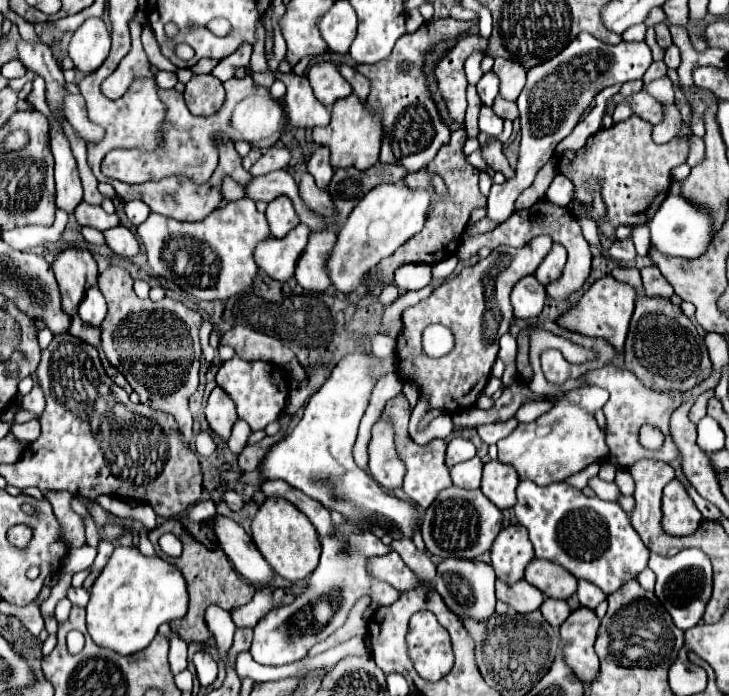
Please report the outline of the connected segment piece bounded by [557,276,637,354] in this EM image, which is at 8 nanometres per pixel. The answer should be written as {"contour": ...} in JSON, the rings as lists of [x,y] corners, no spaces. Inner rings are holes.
{"contour":[[[601,278],[597,280],[583,296],[581,300],[571,306],[565,314],[561,314],[557,318],[557,324],[565,330],[573,330],[573,332],[581,332],[587,336],[601,336],[605,340],[609,340],[617,352],[623,352],[623,342],[627,336],[627,326],[635,308],[635,298],[637,298],[637,290],[631,288],[629,284],[621,284],[615,278]]]}

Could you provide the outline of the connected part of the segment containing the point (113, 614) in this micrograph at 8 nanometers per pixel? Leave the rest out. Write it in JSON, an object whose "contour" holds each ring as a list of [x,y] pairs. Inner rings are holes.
{"contour":[[[117,546],[91,588],[87,630],[95,644],[129,656],[147,648],[161,624],[183,618],[187,604],[187,584],[177,566],[159,556],[143,556],[137,548]]]}

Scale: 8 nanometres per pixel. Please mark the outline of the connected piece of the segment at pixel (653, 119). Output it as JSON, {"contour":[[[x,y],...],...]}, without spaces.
{"contour":[[[645,90],[629,96],[627,104],[631,106],[633,114],[637,114],[643,120],[647,120],[649,124],[657,126],[657,124],[663,122],[663,106],[657,100],[653,100]]]}

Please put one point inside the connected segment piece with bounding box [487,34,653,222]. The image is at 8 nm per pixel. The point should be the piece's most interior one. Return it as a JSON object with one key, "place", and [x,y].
{"place":[557,93]}

